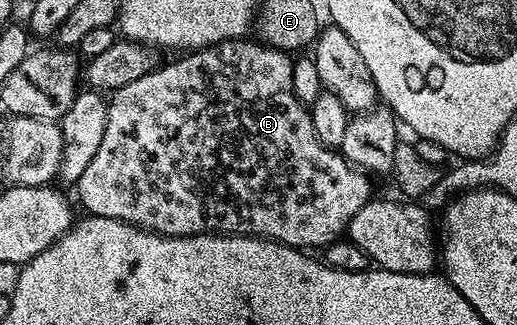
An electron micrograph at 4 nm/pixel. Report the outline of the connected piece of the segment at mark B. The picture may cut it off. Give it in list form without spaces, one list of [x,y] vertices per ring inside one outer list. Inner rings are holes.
[[[250,40],[222,41],[206,49],[187,52],[179,56],[182,57],[179,61],[174,61],[171,65],[163,64],[148,75],[136,79],[136,83],[128,83],[128,87],[113,90],[106,107],[104,139],[100,142],[92,163],[84,167],[84,175],[80,175],[76,186],[79,201],[77,204],[82,204],[89,216],[123,221],[135,225],[137,229],[159,233],[161,237],[191,237],[201,233],[241,235],[279,241],[282,245],[293,245],[303,251],[321,250],[339,240],[349,230],[352,215],[356,215],[360,207],[372,200],[371,178],[361,169],[355,169],[341,152],[324,147],[324,143],[320,143],[320,139],[316,137],[316,127],[312,127],[310,110],[296,97],[293,90],[294,61],[291,54],[257,40]]]

